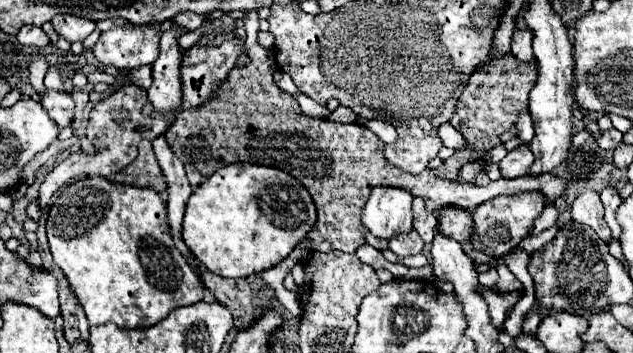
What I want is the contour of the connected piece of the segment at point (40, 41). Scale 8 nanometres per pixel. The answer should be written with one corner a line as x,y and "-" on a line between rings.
23,26
17,34
17,40
23,44
23,46
33,46
33,48
45,48
49,44
49,38
47,34
37,28
37,26

